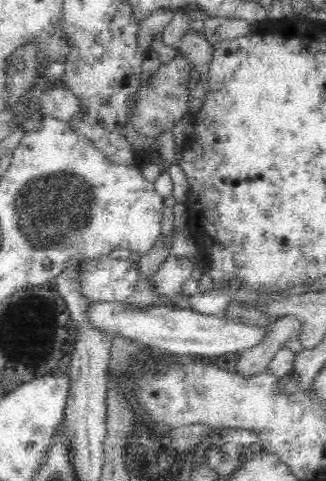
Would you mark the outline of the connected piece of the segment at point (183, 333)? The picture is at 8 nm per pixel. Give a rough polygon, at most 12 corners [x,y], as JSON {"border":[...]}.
{"border":[[91,302],[94,327],[170,354],[260,344],[268,325],[222,313]]}

